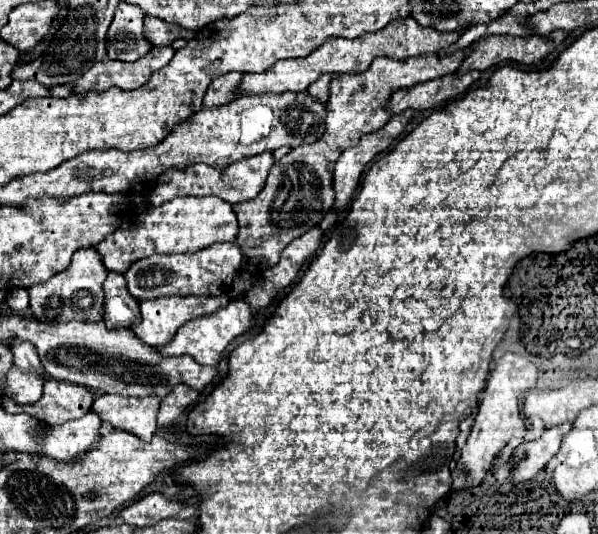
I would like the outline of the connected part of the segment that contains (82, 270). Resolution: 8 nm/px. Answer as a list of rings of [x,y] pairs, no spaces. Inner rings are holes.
[[[86,247],[74,253],[72,263],[62,273],[50,277],[50,281],[34,283],[28,287],[30,295],[30,309],[32,315],[42,323],[68,323],[68,321],[84,321],[84,323],[96,323],[102,321],[102,309],[104,309],[104,293],[102,283],[106,279],[108,269],[98,259],[96,249]]]

